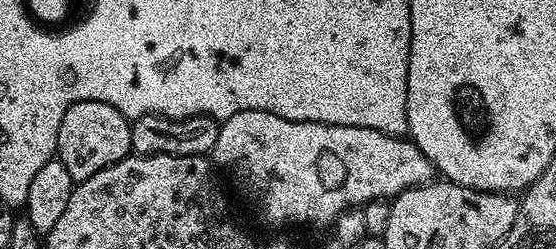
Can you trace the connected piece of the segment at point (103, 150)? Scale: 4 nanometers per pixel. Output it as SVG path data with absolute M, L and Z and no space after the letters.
M72 103L72 107L64 111L64 119L60 119L57 160L68 167L68 175L72 175L76 183L88 179L96 175L96 171L104 171L104 167L112 167L112 163L120 163L120 159L131 156L130 126L131 122L108 103Z

